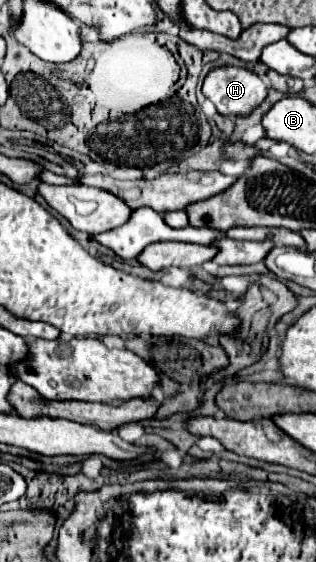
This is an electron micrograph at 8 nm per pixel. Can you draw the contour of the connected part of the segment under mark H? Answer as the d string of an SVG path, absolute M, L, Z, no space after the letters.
M223 66L209 72L203 96L215 104L221 116L249 116L267 98L267 86L251 70Z

